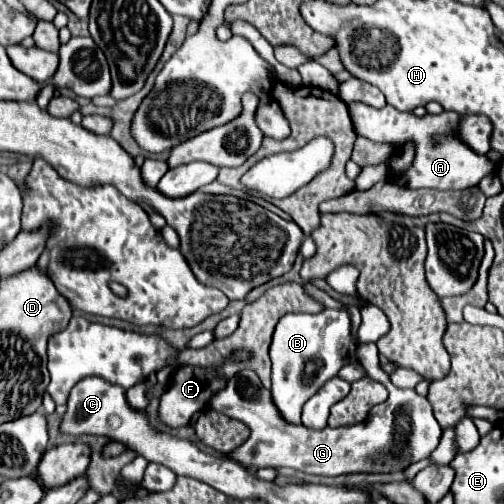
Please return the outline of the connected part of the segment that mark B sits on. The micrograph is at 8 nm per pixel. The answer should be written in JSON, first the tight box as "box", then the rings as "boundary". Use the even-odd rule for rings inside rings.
{"box":[269,310,356,422],"boundary":[[[346,310],[284,314],[276,324],[269,349],[271,393],[282,416],[290,418],[290,422],[300,422],[304,402],[324,386],[326,378],[332,378],[344,364],[355,361],[356,347],[351,337],[350,314]]]}

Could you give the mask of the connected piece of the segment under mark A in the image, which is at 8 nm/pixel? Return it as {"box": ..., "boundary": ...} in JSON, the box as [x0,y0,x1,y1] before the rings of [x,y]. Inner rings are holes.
{"box":[348,102,494,190],"boundary":[[[352,102],[348,108],[356,134],[366,136],[372,142],[390,142],[396,146],[402,146],[408,140],[416,142],[414,164],[406,174],[392,180],[398,186],[462,190],[466,186],[476,186],[484,176],[494,172],[494,164],[486,156],[476,154],[458,138],[458,122],[462,116],[458,116],[456,112],[442,112],[438,116],[416,116],[412,112],[398,112],[392,106],[376,110],[372,106],[364,106],[362,102]]]}

